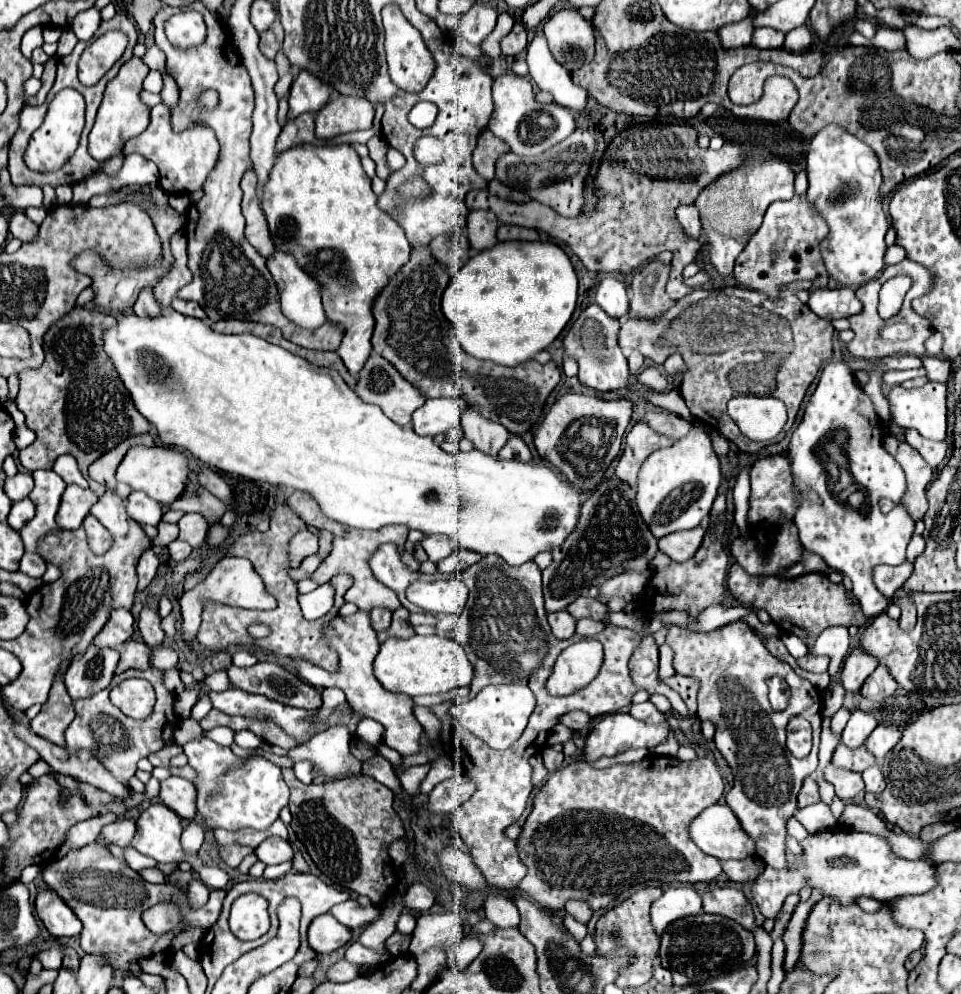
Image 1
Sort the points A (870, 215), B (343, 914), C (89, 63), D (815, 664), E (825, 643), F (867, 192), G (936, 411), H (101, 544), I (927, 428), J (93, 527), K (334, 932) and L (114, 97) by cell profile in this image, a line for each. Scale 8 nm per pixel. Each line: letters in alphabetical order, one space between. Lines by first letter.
A F
B
C
D
E
G I
H J
K
L

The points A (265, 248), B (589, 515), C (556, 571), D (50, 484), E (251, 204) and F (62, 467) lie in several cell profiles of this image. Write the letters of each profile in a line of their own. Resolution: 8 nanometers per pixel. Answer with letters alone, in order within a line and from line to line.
A E
B C
D
F

